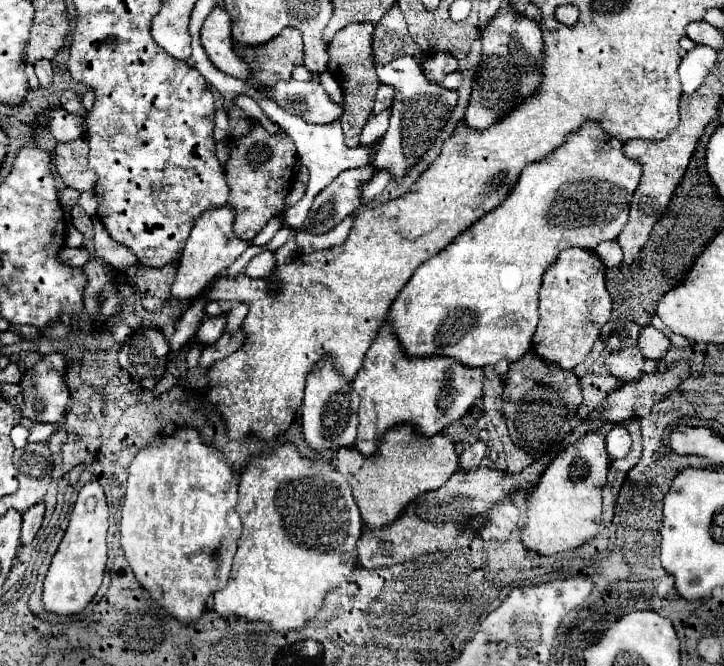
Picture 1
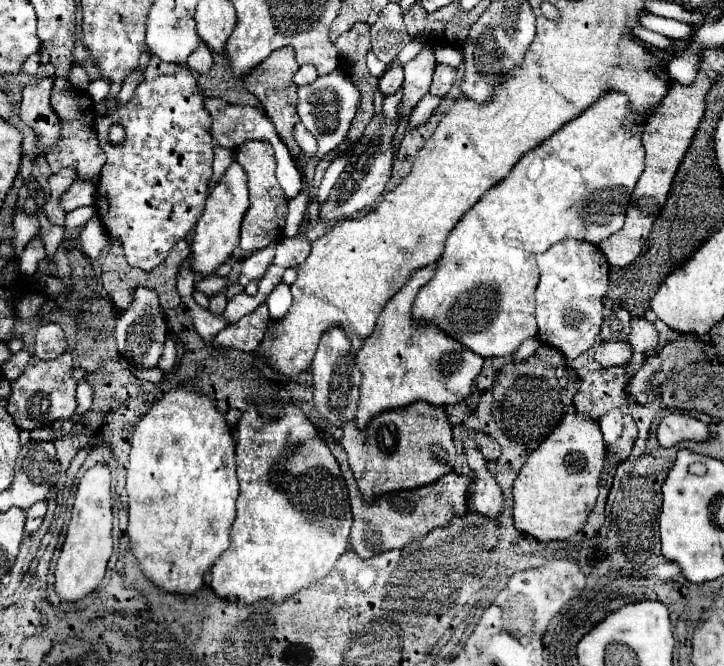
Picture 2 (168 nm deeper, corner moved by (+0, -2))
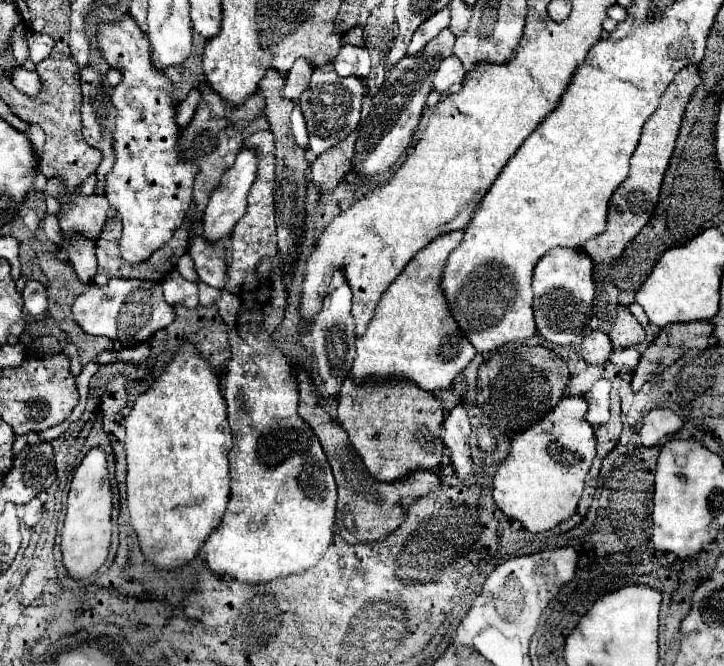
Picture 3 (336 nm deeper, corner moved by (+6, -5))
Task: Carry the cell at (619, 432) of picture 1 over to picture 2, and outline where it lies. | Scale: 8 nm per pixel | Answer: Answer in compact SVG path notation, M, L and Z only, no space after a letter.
M612 410L612 412L606 412L600 420L600 430L604 434L604 440L606 444L612 444L620 438L620 432L622 432L622 412L620 410Z

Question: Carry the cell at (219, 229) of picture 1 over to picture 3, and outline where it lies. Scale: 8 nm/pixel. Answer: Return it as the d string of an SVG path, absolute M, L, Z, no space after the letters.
M242 149L236 155L236 163L222 175L220 185L214 189L214 193L210 195L210 201L208 201L206 209L204 209L204 215L202 215L202 237L208 243L218 243L224 237L232 235L234 225L246 213L246 195L248 195L254 179L256 179L256 157L254 157L254 151Z

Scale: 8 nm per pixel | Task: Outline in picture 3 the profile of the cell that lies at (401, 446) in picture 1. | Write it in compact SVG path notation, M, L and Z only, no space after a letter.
M348 377L338 395L336 421L340 421L342 429L348 433L350 445L358 451L368 473L382 483L406 479L412 471L434 471L440 467L444 453L444 441L440 437L444 411L434 395L412 383L370 381L356 385Z

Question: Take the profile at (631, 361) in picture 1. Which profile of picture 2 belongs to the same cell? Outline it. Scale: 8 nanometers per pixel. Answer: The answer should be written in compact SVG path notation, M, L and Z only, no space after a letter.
M600 342L596 348L594 348L594 360L604 366L604 368L610 368L610 366L624 366L628 364L632 358L632 348L628 342Z

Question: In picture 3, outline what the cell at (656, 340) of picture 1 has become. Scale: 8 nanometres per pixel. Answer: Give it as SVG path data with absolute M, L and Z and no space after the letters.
M620 305L616 321L614 321L612 331L610 331L610 339L612 339L612 345L616 349L626 349L626 347L634 347L634 345L644 343L646 331L638 323L638 319L628 311L628 307Z

